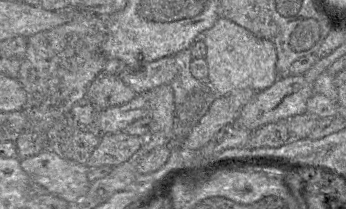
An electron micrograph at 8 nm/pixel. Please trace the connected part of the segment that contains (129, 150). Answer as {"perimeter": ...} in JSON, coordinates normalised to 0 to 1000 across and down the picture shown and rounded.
{"perimeter":[[[361,627],[289,641],[289,679],[246,789],[254,804],[341,794],[396,727],[419,665],[373,646]]]}

